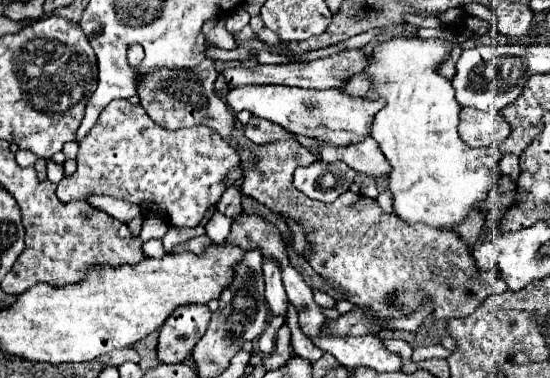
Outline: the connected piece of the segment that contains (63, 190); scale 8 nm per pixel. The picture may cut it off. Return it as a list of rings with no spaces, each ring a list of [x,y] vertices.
[[[114,100],[102,110],[96,126],[80,142],[76,162],[78,170],[72,176],[62,178],[58,184],[58,198],[62,202],[86,200],[90,194],[106,194],[132,204],[148,200],[160,204],[168,212],[166,218],[172,226],[198,226],[206,210],[212,208],[224,194],[228,186],[226,174],[240,164],[240,158],[222,140],[222,136],[210,130],[208,126],[200,124],[180,130],[162,130],[156,122],[150,120],[150,116],[140,104],[130,104],[128,100]]]

